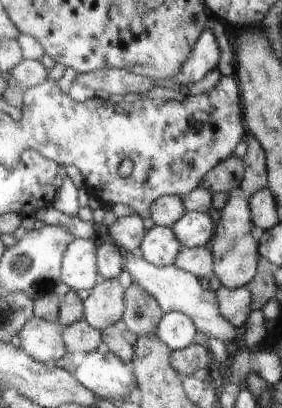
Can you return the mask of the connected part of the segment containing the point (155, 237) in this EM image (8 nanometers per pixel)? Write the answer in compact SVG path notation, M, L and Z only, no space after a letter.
M159 225L145 233L140 248L143 260L156 267L173 265L183 250L182 242L172 228Z

